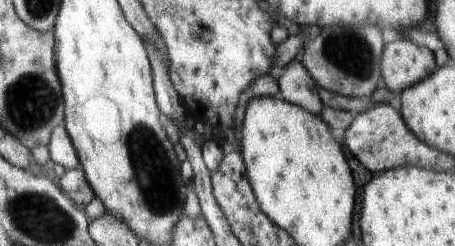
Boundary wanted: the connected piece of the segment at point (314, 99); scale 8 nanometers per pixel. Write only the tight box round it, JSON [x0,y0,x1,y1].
[278,61,324,116]

